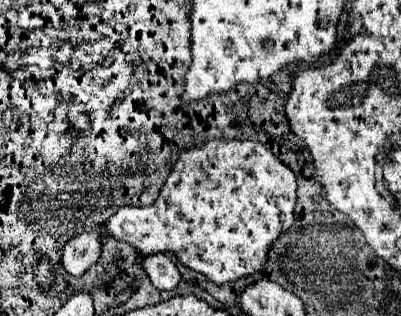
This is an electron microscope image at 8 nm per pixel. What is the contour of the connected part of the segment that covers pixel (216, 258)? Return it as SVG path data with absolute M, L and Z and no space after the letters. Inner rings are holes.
M209 140L201 148L189 148L179 154L159 198L151 206L119 208L107 222L107 230L111 236L121 236L123 242L129 242L143 256L173 252L183 266L221 286L263 270L273 242L295 220L295 190L295 174L261 142Z

